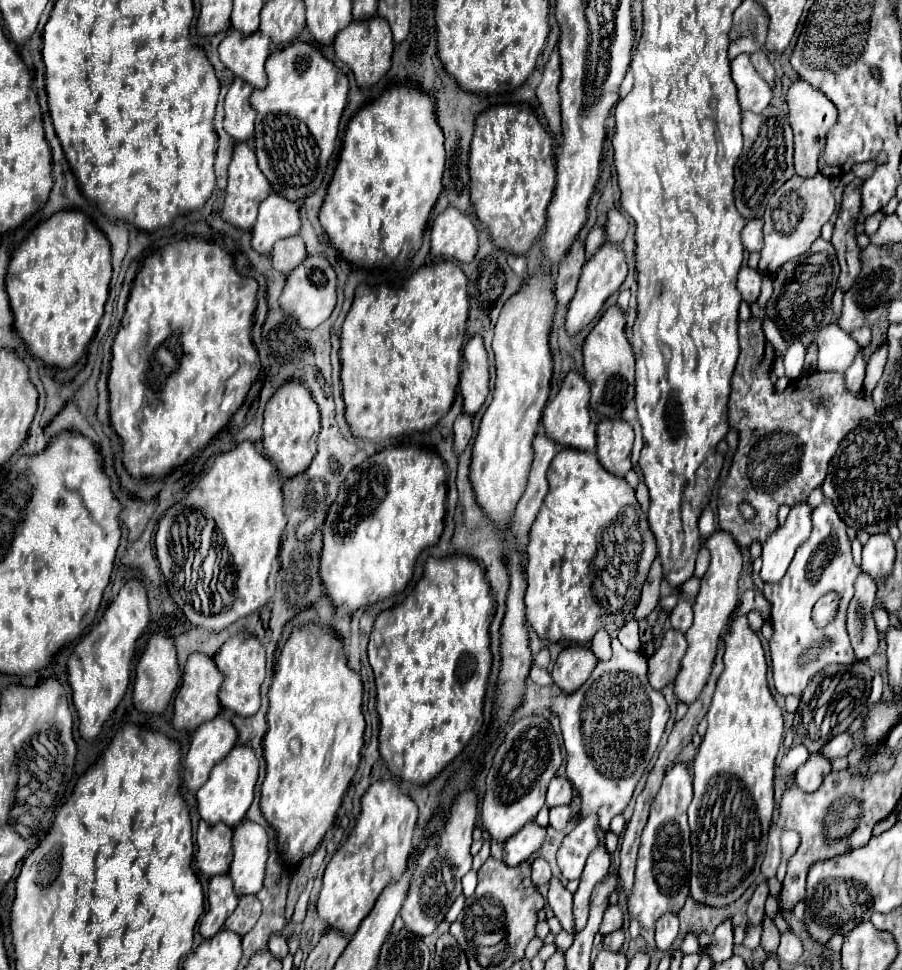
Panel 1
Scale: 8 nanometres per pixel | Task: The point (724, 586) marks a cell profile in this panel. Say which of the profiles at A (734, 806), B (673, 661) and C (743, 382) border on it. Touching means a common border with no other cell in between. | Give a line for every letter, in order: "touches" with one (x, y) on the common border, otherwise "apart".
A: touches (726, 629)
B: touches (682, 658)
C: touches (731, 534)

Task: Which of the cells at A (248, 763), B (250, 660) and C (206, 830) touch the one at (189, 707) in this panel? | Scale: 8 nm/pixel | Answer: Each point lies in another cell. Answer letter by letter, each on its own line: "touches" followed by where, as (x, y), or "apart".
A: apart
B: touches (220, 684)
C: apart

